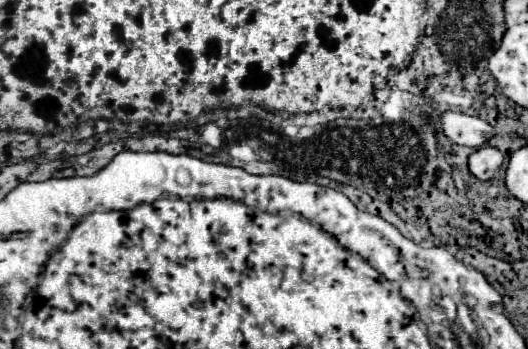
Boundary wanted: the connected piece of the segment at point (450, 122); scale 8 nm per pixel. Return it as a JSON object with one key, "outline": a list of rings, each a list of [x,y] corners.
{"outline":[[[447,111],[443,113],[443,133],[457,145],[477,149],[493,137],[493,127],[481,117]]]}

